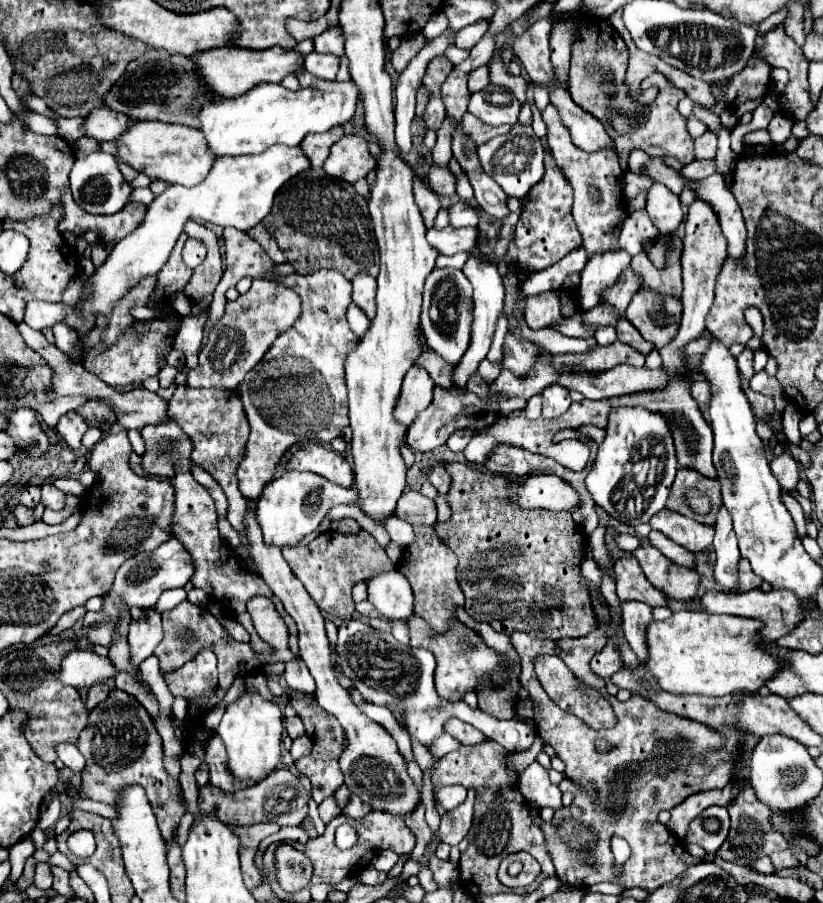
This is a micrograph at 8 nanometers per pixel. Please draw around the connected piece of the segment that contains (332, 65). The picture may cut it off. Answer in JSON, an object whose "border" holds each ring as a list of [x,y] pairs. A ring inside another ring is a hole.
{"border":[[[310,52],[306,56],[304,68],[318,78],[326,78],[326,80],[334,80],[336,72],[338,72],[338,64],[340,58],[334,54],[318,54],[318,52]]]}

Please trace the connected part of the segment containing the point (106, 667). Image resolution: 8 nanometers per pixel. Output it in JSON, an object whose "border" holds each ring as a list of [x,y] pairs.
{"border":[[[72,650],[64,656],[62,666],[58,670],[58,678],[64,686],[74,688],[90,688],[94,684],[108,684],[114,686],[116,668],[110,664],[108,658],[98,656],[92,650]]]}

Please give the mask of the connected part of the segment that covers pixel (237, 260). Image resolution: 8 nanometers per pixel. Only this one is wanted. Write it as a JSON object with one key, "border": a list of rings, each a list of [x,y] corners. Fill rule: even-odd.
{"border":[[[224,228],[222,232],[222,240],[224,240],[224,256],[226,256],[226,270],[224,276],[214,292],[214,300],[210,304],[210,318],[206,322],[204,328],[204,340],[202,346],[206,344],[206,334],[208,330],[222,318],[224,314],[224,304],[226,304],[226,296],[224,292],[228,288],[236,286],[240,278],[244,276],[252,276],[252,278],[266,278],[268,270],[274,266],[274,262],[266,256],[266,252],[262,250],[262,246],[252,240],[248,236],[248,232],[236,230],[236,228]]]}

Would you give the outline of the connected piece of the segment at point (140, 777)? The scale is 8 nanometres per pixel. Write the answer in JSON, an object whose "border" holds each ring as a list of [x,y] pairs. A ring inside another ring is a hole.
{"border":[[[118,688],[112,690],[104,704],[96,706],[96,710],[88,714],[88,726],[80,732],[76,746],[86,758],[80,790],[88,798],[112,804],[116,802],[120,788],[128,784],[140,784],[146,790],[150,806],[158,818],[162,838],[168,840],[172,836],[180,818],[184,816],[178,784],[166,774],[162,766],[162,740],[150,714],[144,710],[144,706],[140,706],[140,702],[136,702],[132,694],[124,694],[124,690]]]}

